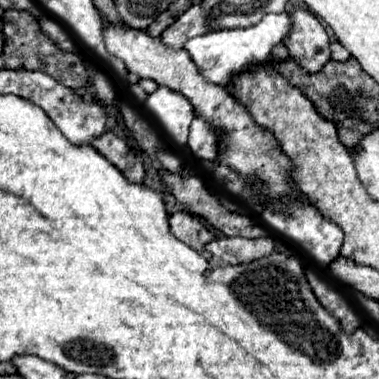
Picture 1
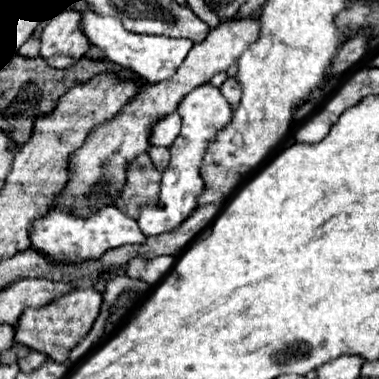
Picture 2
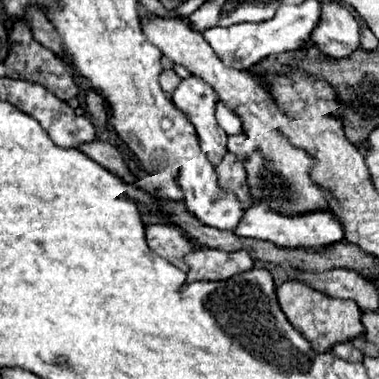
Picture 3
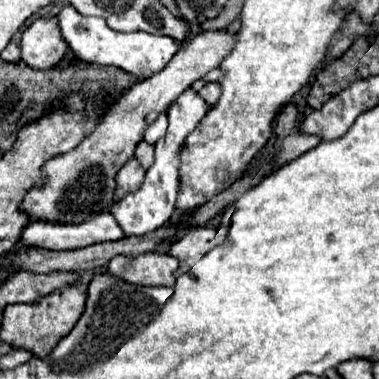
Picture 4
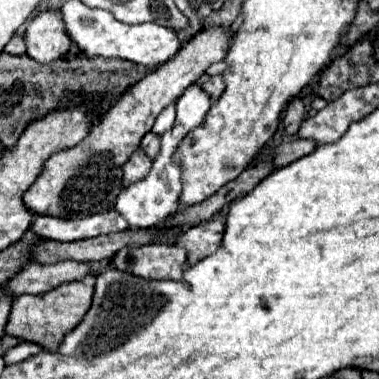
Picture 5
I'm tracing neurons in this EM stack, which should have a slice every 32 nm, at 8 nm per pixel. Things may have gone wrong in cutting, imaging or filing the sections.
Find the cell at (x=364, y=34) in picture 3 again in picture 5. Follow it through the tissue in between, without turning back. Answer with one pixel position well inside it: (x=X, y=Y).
(x=17, y=46)

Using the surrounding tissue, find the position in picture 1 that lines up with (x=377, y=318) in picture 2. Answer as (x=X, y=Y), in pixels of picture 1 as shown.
(x=0, y=319)

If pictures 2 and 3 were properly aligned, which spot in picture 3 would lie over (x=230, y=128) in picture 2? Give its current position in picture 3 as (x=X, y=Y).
(x=171, y=113)

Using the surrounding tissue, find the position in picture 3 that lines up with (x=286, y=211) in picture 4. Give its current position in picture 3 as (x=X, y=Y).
(x=88, y=222)

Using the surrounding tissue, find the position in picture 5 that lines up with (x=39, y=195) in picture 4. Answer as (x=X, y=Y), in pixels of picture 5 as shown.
(x=46, y=187)

